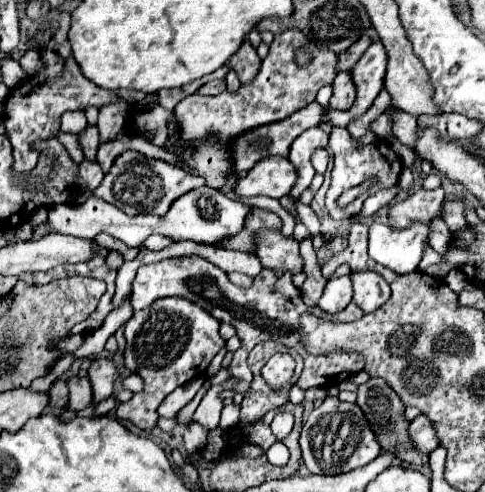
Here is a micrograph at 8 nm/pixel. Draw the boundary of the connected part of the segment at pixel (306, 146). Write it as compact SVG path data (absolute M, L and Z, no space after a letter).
M320 127L306 129L298 139L294 139L290 147L288 159L294 161L294 167L298 169L298 181L292 189L292 197L298 199L304 189L308 189L312 177L314 177L314 167L312 167L312 155L316 149L326 149L328 147L328 133L324 133Z

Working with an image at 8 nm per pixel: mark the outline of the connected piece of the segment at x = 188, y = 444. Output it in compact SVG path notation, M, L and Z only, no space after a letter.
M192 421L186 427L186 431L184 431L184 447L186 447L188 455L194 455L194 453L198 455L198 451L202 451L202 448L206 445L208 434L209 430L200 423L196 423L196 421Z

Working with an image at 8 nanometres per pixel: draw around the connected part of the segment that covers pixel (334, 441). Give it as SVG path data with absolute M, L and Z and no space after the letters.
M328 395L320 407L316 407L306 419L300 433L302 461L310 473L338 475L368 465L380 453L380 443L372 431L366 415L356 403L344 403L338 397Z

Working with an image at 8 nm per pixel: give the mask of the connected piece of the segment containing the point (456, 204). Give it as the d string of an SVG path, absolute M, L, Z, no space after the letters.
M448 201L444 205L444 221L447 224L452 237L455 237L456 231L465 228L467 221L464 216L465 205L461 201Z

